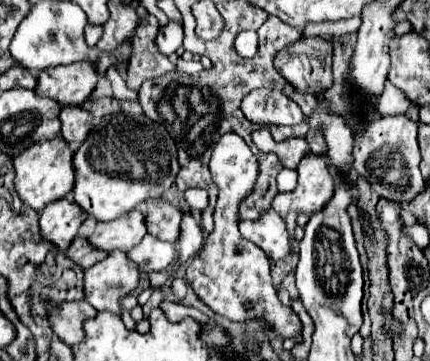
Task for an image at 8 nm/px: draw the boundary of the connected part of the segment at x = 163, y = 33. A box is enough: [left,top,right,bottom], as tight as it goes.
[155,22,183,56]

